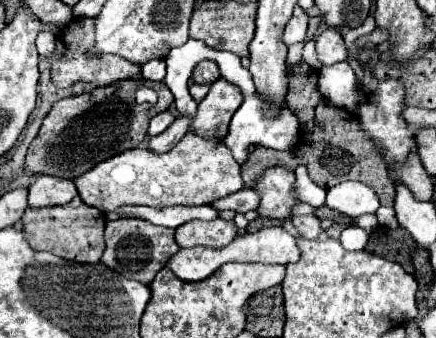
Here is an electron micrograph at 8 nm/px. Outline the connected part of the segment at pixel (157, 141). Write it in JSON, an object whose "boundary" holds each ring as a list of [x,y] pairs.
{"boundary":[[[177,115],[175,121],[173,121],[161,135],[157,135],[157,137],[149,137],[147,147],[149,147],[151,151],[155,151],[155,153],[173,149],[173,145],[177,145],[179,139],[187,133],[189,125],[191,125],[191,117],[189,117],[189,115]]]}

